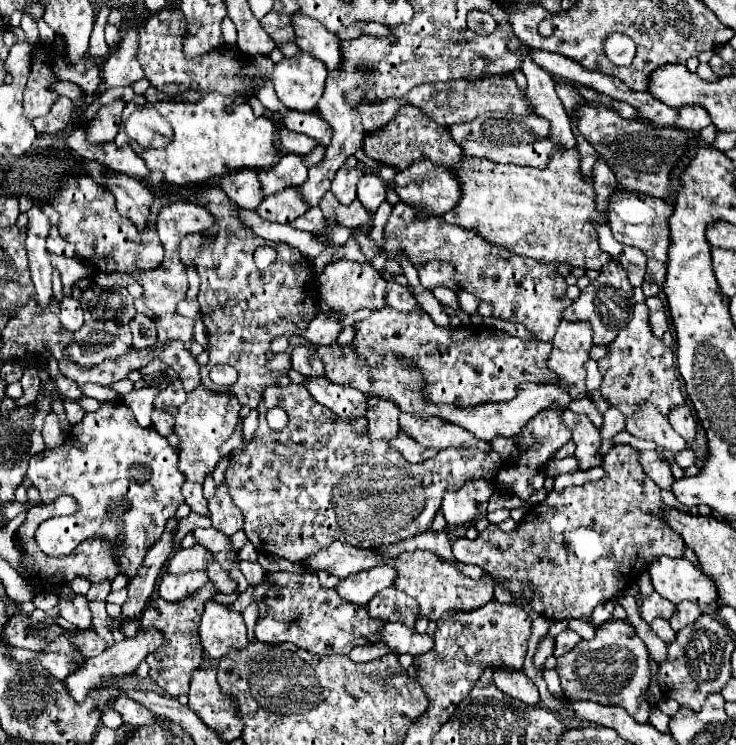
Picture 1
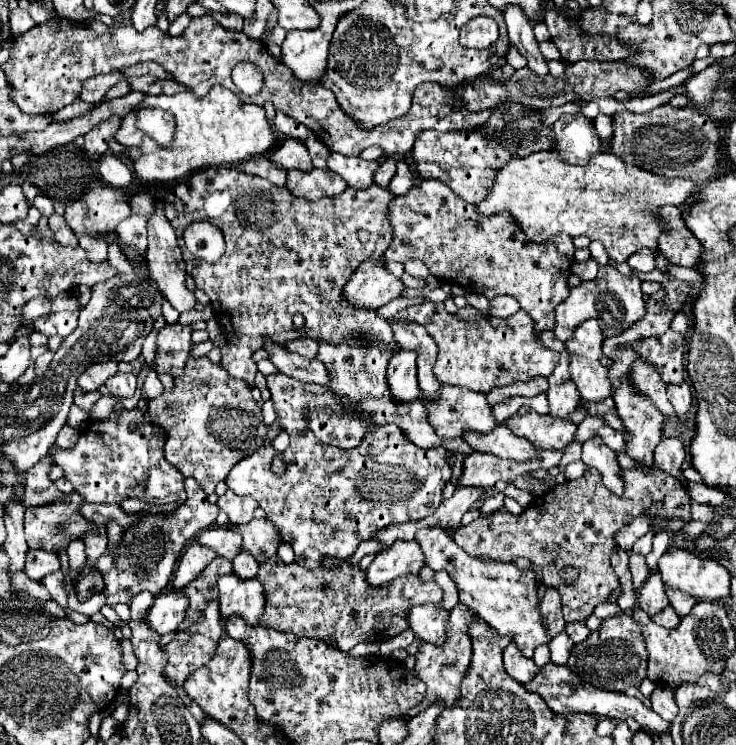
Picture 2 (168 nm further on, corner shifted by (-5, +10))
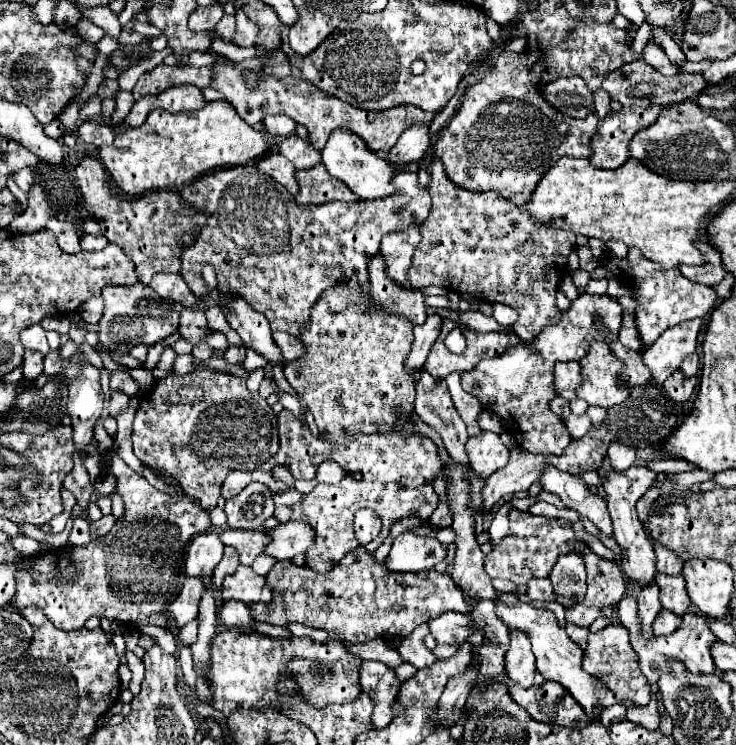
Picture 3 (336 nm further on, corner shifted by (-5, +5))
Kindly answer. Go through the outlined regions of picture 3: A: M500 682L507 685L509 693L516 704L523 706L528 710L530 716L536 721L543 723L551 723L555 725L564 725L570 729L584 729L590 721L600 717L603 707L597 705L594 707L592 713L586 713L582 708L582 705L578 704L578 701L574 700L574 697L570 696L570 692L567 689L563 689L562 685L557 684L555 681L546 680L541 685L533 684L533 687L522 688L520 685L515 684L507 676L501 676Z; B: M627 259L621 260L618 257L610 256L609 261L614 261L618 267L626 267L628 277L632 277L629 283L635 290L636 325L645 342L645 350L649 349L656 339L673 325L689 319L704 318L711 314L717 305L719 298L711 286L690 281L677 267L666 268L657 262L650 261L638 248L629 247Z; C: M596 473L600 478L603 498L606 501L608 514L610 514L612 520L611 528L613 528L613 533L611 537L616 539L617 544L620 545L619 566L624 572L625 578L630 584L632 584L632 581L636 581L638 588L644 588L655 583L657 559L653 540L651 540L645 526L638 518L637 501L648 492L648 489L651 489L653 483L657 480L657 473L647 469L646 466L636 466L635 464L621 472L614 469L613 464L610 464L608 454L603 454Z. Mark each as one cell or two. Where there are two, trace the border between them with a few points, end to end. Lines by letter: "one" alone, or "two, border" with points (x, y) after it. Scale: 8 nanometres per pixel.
A: one
B: one
C: one

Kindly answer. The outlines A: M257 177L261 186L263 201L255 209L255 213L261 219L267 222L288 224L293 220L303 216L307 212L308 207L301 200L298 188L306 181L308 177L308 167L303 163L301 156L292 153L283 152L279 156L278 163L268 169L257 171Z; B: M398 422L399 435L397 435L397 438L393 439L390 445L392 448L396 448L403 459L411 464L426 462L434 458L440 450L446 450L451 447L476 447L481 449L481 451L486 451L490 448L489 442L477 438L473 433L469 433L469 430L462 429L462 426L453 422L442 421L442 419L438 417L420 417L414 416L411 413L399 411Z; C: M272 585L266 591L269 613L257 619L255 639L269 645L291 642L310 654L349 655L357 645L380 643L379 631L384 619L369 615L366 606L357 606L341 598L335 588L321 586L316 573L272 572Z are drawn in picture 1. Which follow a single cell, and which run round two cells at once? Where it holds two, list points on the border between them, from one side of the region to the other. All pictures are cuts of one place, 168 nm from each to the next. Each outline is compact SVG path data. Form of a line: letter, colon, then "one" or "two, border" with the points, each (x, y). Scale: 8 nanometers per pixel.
A: two, border (297, 189), (291, 186), (285, 187), (277, 193), (264, 197)
B: two, border (400, 431), (403, 430), (411, 438), (424, 446), (439, 450)
C: one

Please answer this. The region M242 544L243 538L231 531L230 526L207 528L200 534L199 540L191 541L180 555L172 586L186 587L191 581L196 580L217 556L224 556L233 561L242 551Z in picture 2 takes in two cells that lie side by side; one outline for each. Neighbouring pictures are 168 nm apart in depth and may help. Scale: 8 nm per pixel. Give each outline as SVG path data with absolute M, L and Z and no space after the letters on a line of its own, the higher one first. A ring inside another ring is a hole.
M219 526L207 528L199 536L203 546L212 548L218 556L224 556L227 560L233 561L242 551L243 538L231 527L221 528Z
M200 540L191 541L180 555L177 569L173 575L173 587L183 588L196 580L201 575L204 568L208 566L218 556L217 552L203 546Z

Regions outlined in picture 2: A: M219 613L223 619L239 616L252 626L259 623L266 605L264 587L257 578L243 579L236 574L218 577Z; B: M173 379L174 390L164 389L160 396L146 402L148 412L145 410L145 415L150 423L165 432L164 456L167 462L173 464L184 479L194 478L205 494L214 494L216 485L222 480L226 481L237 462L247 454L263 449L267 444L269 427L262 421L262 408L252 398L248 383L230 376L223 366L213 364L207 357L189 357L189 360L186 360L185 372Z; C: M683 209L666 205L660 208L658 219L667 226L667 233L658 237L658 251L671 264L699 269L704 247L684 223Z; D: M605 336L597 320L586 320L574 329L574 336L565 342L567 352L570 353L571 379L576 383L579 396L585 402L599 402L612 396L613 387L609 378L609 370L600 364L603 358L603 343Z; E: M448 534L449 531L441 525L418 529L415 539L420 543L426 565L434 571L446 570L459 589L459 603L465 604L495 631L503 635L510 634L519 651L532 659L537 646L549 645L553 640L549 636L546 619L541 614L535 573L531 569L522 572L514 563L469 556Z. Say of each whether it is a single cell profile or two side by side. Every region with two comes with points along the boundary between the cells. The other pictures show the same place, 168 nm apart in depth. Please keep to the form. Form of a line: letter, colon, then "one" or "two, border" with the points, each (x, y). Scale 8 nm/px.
A: one
B: one
C: one
D: one
E: one

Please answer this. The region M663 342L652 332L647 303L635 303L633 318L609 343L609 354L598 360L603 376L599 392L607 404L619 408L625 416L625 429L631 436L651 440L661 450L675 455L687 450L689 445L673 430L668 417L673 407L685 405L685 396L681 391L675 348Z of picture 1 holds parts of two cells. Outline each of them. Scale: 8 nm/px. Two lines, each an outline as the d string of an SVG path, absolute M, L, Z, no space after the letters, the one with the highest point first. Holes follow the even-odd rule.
M635 303L633 318L621 328L617 338L609 343L607 354L598 360L602 374L599 392L607 404L619 408L626 419L634 416L642 404L652 404L669 417L673 407L685 405L685 396L681 391L675 348L670 348L652 332L647 303Z
M642 404L638 412L628 418L625 424L625 429L631 436L651 440L669 454L679 454L689 448L687 441L670 426L668 416L661 414L661 411L652 404Z

